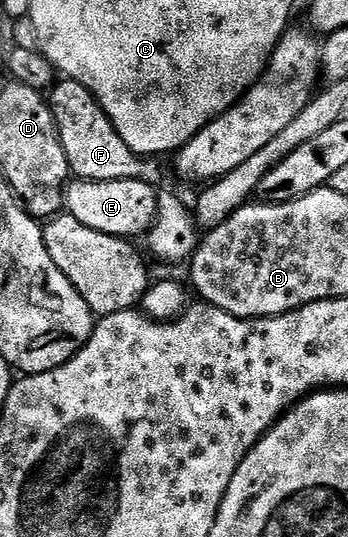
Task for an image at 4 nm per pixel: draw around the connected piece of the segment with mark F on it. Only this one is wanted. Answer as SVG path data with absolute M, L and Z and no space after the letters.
M69 78L57 81L49 91L48 103L58 124L58 136L64 146L71 173L81 180L118 181L140 180L159 187L164 178L164 168L159 157L141 157L127 146L112 126L98 100L85 86Z

